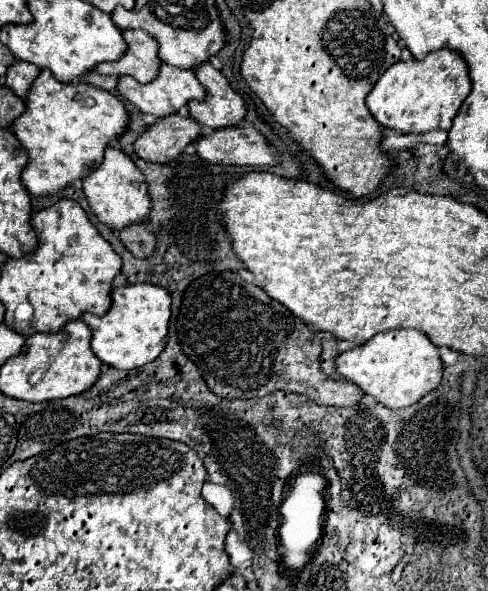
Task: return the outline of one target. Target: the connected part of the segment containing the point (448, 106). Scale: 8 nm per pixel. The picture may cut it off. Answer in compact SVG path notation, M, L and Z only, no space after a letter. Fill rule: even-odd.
M442 48L428 54L424 60L410 58L408 62L392 64L376 82L366 98L366 106L382 128L402 134L426 134L432 130L450 130L452 120L470 94L468 66L460 54Z

